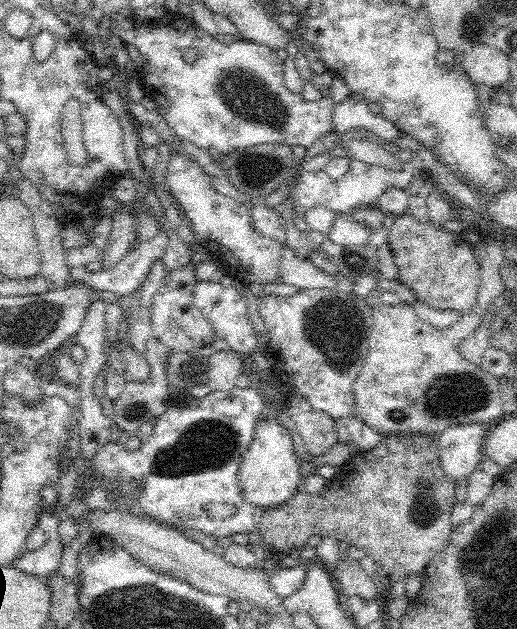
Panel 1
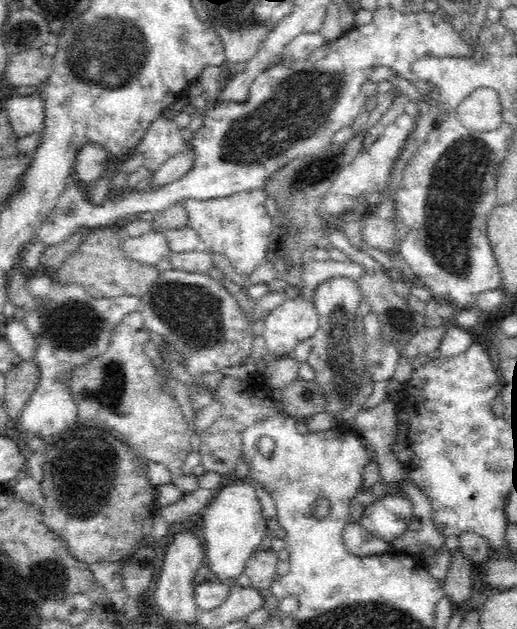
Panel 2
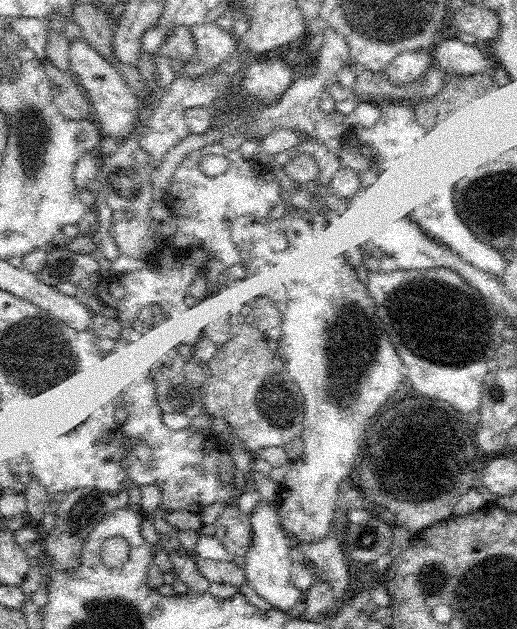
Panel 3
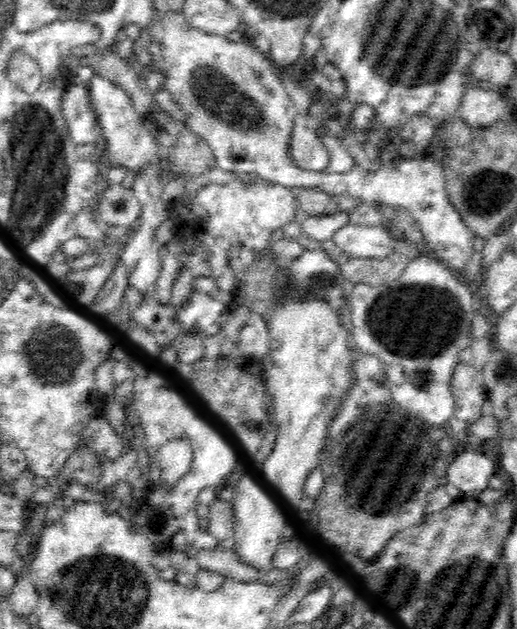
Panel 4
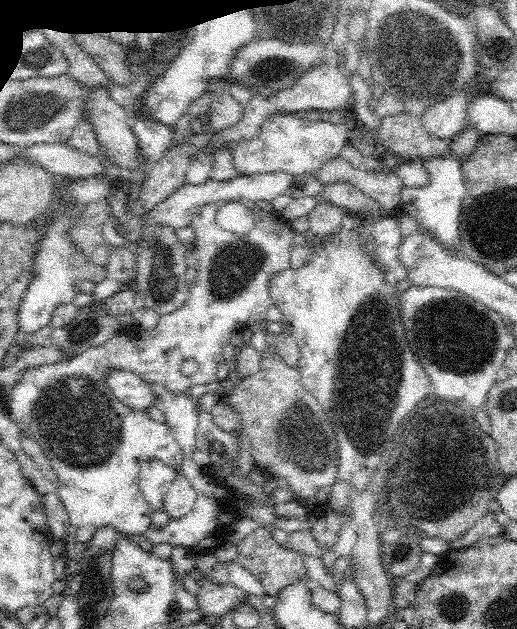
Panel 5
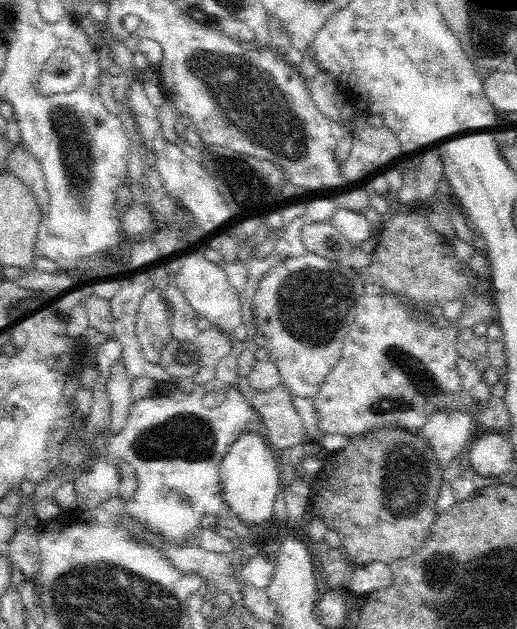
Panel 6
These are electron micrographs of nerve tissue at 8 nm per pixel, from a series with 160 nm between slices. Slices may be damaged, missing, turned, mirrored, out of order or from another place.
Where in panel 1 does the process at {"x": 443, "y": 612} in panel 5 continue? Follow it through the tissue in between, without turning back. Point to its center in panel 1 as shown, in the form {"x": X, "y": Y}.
{"x": 499, "y": 595}

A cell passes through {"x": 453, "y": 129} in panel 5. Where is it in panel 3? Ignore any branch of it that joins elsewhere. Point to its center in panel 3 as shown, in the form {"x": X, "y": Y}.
{"x": 410, "y": 67}

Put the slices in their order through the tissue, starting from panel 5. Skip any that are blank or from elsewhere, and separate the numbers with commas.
5, 3, 4, 2, 6, 1

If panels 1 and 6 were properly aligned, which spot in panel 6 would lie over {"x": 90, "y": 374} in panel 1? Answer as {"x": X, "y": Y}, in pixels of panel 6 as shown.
{"x": 74, "y": 349}

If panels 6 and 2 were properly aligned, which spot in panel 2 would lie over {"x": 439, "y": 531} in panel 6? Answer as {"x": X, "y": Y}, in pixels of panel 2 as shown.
{"x": 44, "y": 531}

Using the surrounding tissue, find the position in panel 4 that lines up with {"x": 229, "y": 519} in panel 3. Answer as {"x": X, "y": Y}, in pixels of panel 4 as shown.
{"x": 220, "y": 501}

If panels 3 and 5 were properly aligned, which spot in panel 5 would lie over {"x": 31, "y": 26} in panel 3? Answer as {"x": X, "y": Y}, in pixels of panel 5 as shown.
{"x": 65, "y": 97}

